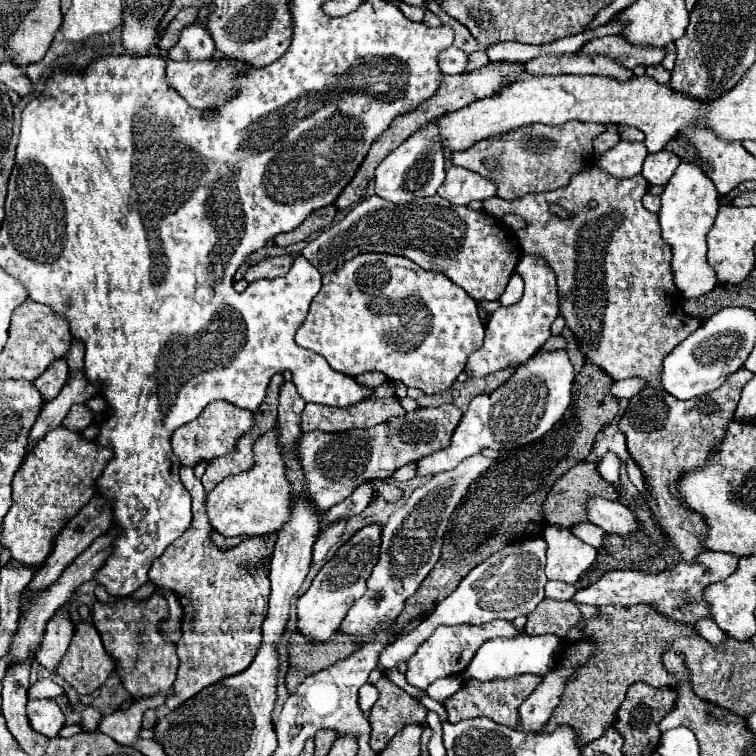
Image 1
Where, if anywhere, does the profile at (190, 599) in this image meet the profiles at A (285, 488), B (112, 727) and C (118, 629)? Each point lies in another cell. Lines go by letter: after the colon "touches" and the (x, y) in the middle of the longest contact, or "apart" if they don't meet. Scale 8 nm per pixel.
A: touches (207, 515)
B: touches (169, 695)
C: touches (177, 667)

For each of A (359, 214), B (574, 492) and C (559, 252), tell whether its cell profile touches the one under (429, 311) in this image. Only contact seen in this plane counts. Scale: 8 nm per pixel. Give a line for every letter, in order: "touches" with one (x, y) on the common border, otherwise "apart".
A: touches (415, 264)
B: apart
C: apart

